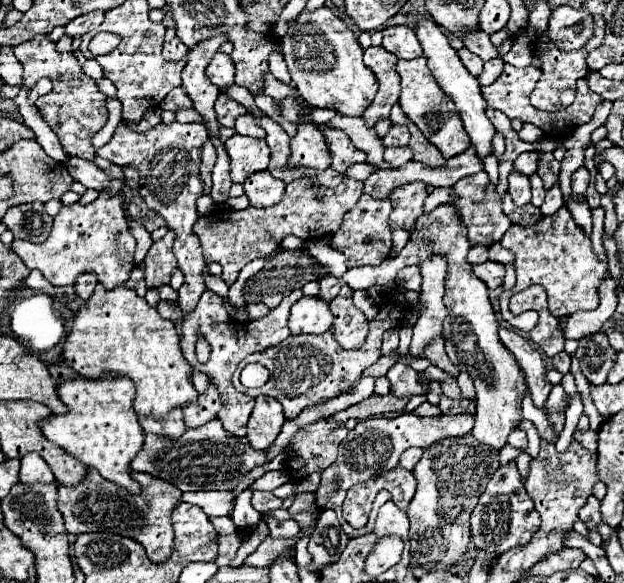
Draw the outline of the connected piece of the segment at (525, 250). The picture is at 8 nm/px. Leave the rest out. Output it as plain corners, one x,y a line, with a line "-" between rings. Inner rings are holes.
560,207
554,215
544,215
532,227
512,225
504,233
500,243
504,249
514,253
514,267
516,267
516,275
518,275
516,285
510,291
500,293
502,317
512,327
528,333
538,323
536,311
524,311
522,315
514,315
508,309
508,299
514,293
524,291
526,287
530,287
534,283
538,283
546,289
548,309
558,319
570,317
572,313
582,311
582,309
596,309
598,307
598,287
600,287
600,281
604,279
608,265
596,257
596,253
590,247
590,237
584,233
584,229
580,225
574,223
574,219
566,207

